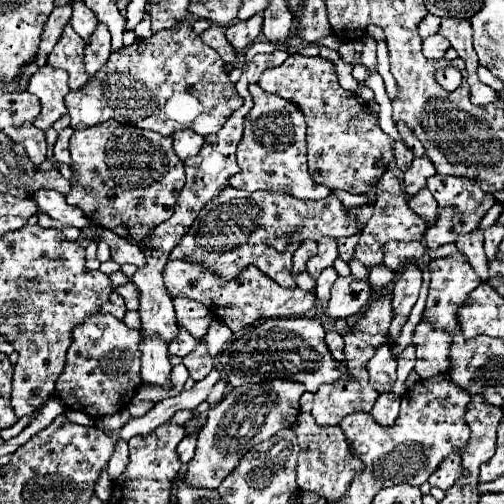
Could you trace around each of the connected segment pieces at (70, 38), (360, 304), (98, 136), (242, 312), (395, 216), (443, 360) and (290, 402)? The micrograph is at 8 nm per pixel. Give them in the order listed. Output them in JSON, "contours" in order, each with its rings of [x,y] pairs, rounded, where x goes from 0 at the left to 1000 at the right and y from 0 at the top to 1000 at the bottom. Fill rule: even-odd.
{"contours":[[[[133,50],[121,77],[113,81],[109,97],[101,101],[101,109],[93,117],[97,133],[129,137],[137,145],[141,181],[169,173],[169,165],[177,161],[177,153],[169,145],[169,129],[165,129],[165,97],[169,97],[169,81],[145,62],[141,50]]],[[[696,546],[673,550],[657,573],[649,629],[665,637],[688,625],[708,625],[716,613],[724,613],[724,605],[732,605],[732,593],[736,593],[736,577],[728,554],[708,558]]],[[[208,240],[173,256],[157,256],[145,264],[137,280],[141,315],[145,315],[145,371],[133,387],[137,407],[153,407],[165,423],[192,446],[228,458],[232,466],[256,474],[260,482],[280,486],[280,478],[300,462],[304,450],[331,438],[343,423],[343,407],[351,399],[355,379],[367,367],[363,319],[347,312],[339,272],[319,272],[308,260],[276,256],[236,240]]],[[[331,518],[327,538],[323,538],[323,554],[327,554],[327,573],[331,573],[339,593],[371,589],[371,593],[403,601],[438,641],[454,645],[454,653],[462,661],[490,657],[514,633],[593,629],[605,617],[621,613],[625,593],[629,593],[625,581],[601,577],[593,569],[565,573],[565,569],[550,565],[546,558],[538,558],[538,550],[526,550],[526,542],[518,542],[502,526],[482,534],[482,542],[470,554],[446,558],[399,526],[383,526],[371,518]]],[[[768,335],[760,343],[760,351],[752,355],[752,363],[748,363],[744,423],[716,458],[716,474],[712,474],[708,490],[704,490],[700,514],[716,518],[728,534],[744,530],[744,526],[760,526],[760,486],[768,478],[819,478],[819,474],[835,478],[843,454],[847,454],[847,442],[804,399],[804,383],[796,375],[792,351],[784,347],[780,335]]],[[[835,637],[823,649],[819,681],[827,685],[827,744],[835,752],[863,748],[891,732],[891,688],[895,673],[887,673],[883,657],[859,653],[847,637]]],[[[581,756],[490,760],[450,780],[442,796],[415,812],[411,835],[403,839],[403,851],[391,867],[387,907],[375,915],[363,954],[375,966],[431,970],[502,883],[534,871],[558,851],[585,843],[593,823],[593,788],[601,780],[605,764]]]]}

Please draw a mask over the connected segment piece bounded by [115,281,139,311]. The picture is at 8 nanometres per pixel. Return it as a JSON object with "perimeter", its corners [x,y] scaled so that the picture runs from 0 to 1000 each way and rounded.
{"perimeter":[[[260,558],[252,565],[232,569],[228,577],[248,593],[248,605],[252,605],[256,617],[268,617],[276,609],[276,577],[272,577],[272,569]]]}

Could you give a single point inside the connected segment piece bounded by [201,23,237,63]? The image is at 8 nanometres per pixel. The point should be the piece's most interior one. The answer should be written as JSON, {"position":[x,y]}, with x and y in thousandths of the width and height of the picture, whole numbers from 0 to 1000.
{"position":[425,71]}

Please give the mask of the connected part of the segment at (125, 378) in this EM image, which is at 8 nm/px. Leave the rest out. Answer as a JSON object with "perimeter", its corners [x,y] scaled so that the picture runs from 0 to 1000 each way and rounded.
{"perimeter":[[[192,621],[173,629],[145,657],[145,681],[133,696],[133,724],[113,752],[117,792],[149,815],[165,815],[181,827],[224,823],[248,812],[268,788],[280,764],[280,661],[248,649],[244,637],[224,625]]]}

